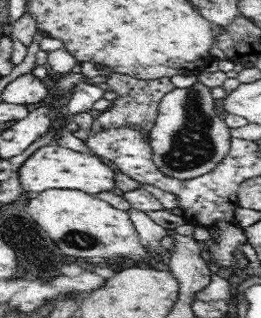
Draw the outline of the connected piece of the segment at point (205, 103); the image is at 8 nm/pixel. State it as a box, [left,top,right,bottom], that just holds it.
[149,81,231,179]

